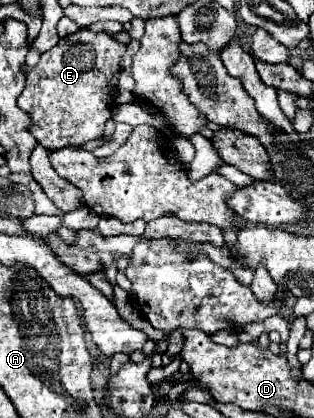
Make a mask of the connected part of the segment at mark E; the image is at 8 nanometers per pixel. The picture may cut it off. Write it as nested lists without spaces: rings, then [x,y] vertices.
[[[80,28],[72,36],[62,38],[54,48],[40,56],[38,66],[26,66],[26,88],[18,96],[18,106],[30,116],[30,132],[34,138],[48,150],[58,150],[66,146],[78,146],[88,140],[96,140],[102,136],[104,124],[112,114],[114,96],[112,90],[118,86],[120,76],[120,58],[126,52],[126,46],[116,42],[110,34],[92,32],[88,28]]]

